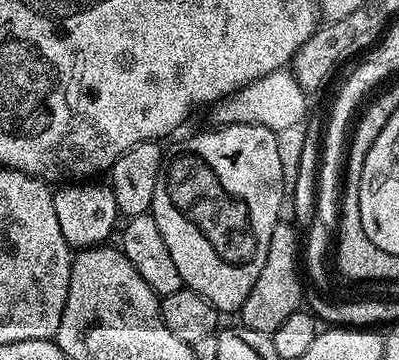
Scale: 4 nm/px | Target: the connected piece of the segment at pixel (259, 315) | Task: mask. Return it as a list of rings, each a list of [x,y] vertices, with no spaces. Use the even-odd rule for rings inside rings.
[[[280,221],[276,229],[272,229],[272,241],[268,245],[268,257],[264,261],[264,269],[260,269],[260,277],[256,277],[256,285],[252,285],[252,293],[248,293],[242,306],[241,326],[256,329],[256,333],[271,336],[276,329],[280,329],[280,325],[284,325],[284,321],[288,321],[288,317],[292,317],[292,313],[300,310],[303,306],[302,279],[298,276],[298,267],[300,271],[300,235],[298,239],[297,233],[286,224],[286,221]]]

